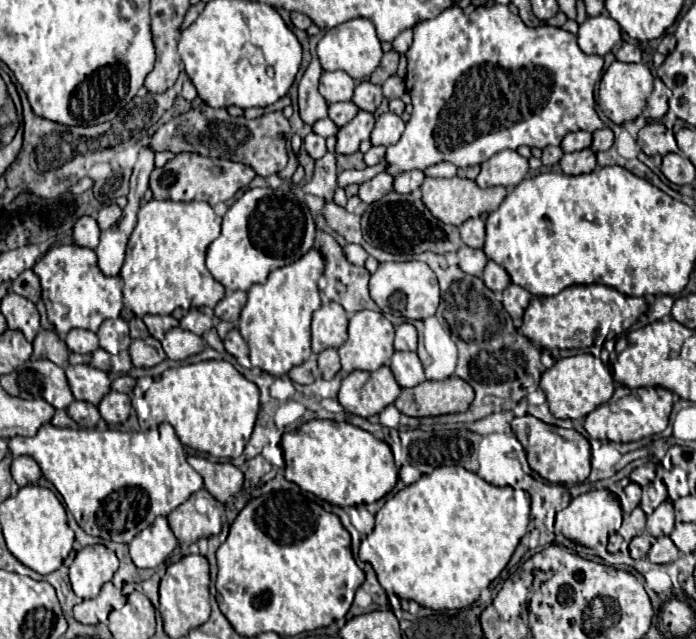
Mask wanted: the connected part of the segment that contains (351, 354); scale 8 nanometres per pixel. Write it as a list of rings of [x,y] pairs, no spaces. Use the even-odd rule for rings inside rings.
[[[360,310],[360,312],[356,312],[350,318],[350,324],[348,324],[348,338],[338,348],[342,370],[344,372],[378,370],[380,366],[388,366],[390,358],[394,354],[392,340],[394,340],[394,326],[390,324],[390,320],[386,320],[382,316],[382,312],[372,312],[372,310]]]

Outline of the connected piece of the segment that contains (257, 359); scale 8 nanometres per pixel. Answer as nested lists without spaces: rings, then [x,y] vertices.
[[[316,248],[300,260],[268,274],[264,284],[254,284],[248,290],[248,302],[242,310],[238,330],[250,348],[250,362],[272,376],[286,376],[294,366],[300,366],[312,356],[310,350],[310,318],[320,308],[318,278],[324,268],[324,258]]]

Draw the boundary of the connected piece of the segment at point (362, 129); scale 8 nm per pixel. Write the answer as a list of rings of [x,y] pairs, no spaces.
[[[358,112],[358,116],[348,122],[344,128],[336,134],[336,154],[354,154],[358,152],[358,146],[362,140],[368,140],[374,128],[374,114],[370,112]]]

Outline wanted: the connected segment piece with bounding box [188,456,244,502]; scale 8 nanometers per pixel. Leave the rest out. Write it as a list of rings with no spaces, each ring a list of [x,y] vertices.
[[[188,456],[188,464],[204,478],[204,488],[220,502],[226,502],[242,488],[244,476],[230,462],[210,462],[202,456]]]

